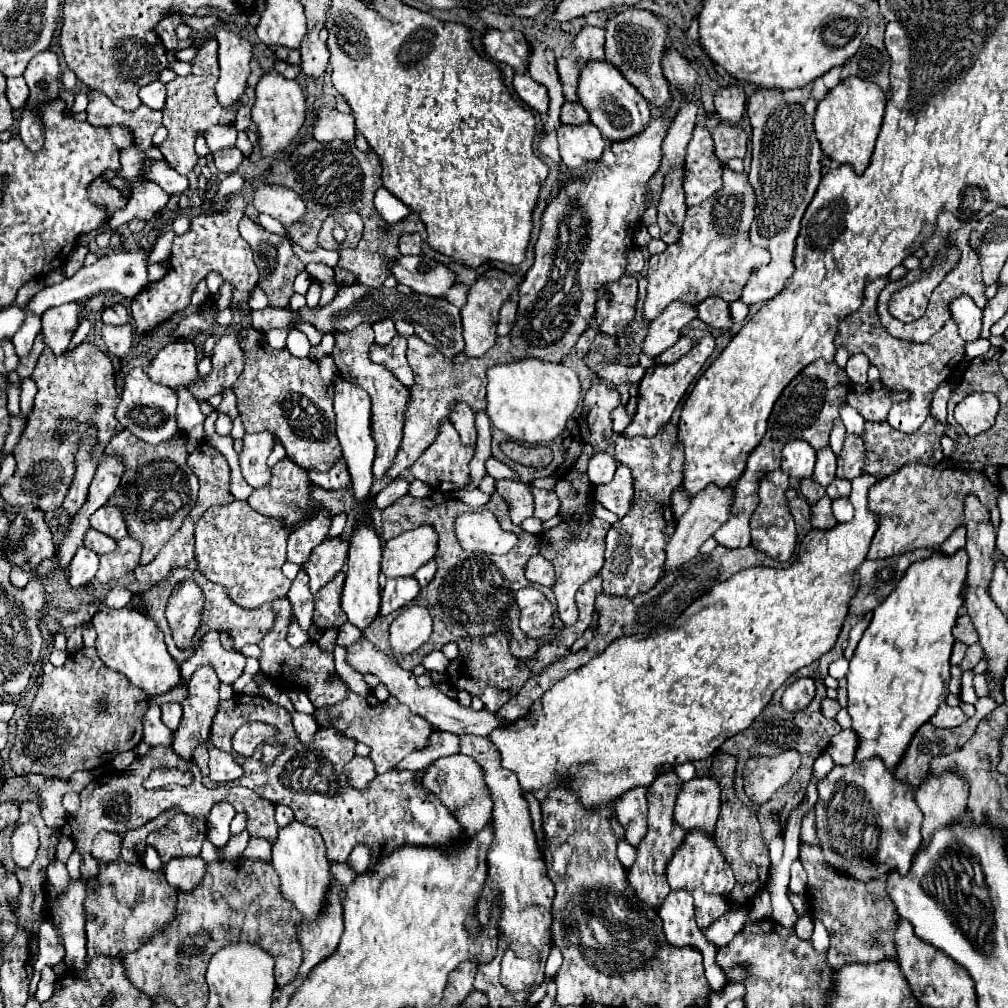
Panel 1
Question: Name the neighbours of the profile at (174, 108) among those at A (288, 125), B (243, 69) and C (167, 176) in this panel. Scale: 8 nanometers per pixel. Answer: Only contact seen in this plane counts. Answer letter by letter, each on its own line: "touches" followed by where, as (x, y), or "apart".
A: touches (255, 97)
B: touches (218, 78)
C: touches (178, 172)

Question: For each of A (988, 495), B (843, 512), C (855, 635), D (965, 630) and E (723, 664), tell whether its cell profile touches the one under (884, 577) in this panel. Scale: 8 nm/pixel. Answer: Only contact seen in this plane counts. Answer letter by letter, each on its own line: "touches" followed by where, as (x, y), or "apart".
A: touches (902, 553)
B: apart
C: touches (864, 614)
D: apart
E: touches (857, 589)

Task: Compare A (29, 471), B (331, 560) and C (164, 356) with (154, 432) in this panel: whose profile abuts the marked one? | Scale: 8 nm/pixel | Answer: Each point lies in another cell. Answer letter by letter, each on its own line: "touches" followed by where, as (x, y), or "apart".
A: touches (115, 407)
B: apart
C: touches (159, 383)

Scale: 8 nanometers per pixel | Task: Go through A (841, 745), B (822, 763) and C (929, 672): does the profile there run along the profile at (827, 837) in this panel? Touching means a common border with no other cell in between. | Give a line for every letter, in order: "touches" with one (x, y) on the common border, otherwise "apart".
A: touches (844, 764)
B: touches (826, 774)
C: touches (879, 758)

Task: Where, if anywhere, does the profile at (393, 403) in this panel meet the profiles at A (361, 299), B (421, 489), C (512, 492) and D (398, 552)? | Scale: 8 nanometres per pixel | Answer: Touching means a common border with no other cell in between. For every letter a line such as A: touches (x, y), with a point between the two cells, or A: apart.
A: touches (352, 329)
B: apart
C: apart
D: apart

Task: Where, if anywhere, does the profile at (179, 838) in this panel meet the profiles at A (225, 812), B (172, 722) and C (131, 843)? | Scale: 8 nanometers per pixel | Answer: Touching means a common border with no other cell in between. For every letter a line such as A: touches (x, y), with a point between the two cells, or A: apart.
A: touches (206, 829)
B: apart
C: touches (160, 828)

